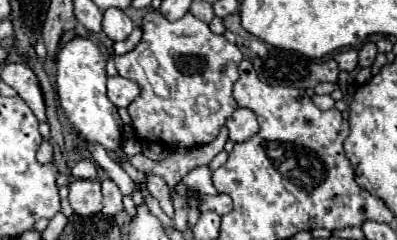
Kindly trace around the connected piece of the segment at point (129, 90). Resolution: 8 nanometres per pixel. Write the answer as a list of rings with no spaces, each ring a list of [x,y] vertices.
[[[120,75],[108,77],[108,99],[116,107],[128,107],[138,95],[140,95],[140,87],[134,81]]]

